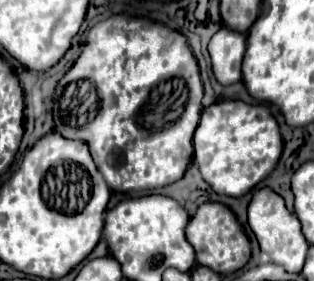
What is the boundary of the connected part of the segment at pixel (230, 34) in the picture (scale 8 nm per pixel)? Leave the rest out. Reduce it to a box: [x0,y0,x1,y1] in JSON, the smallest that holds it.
[208,26,246,86]

